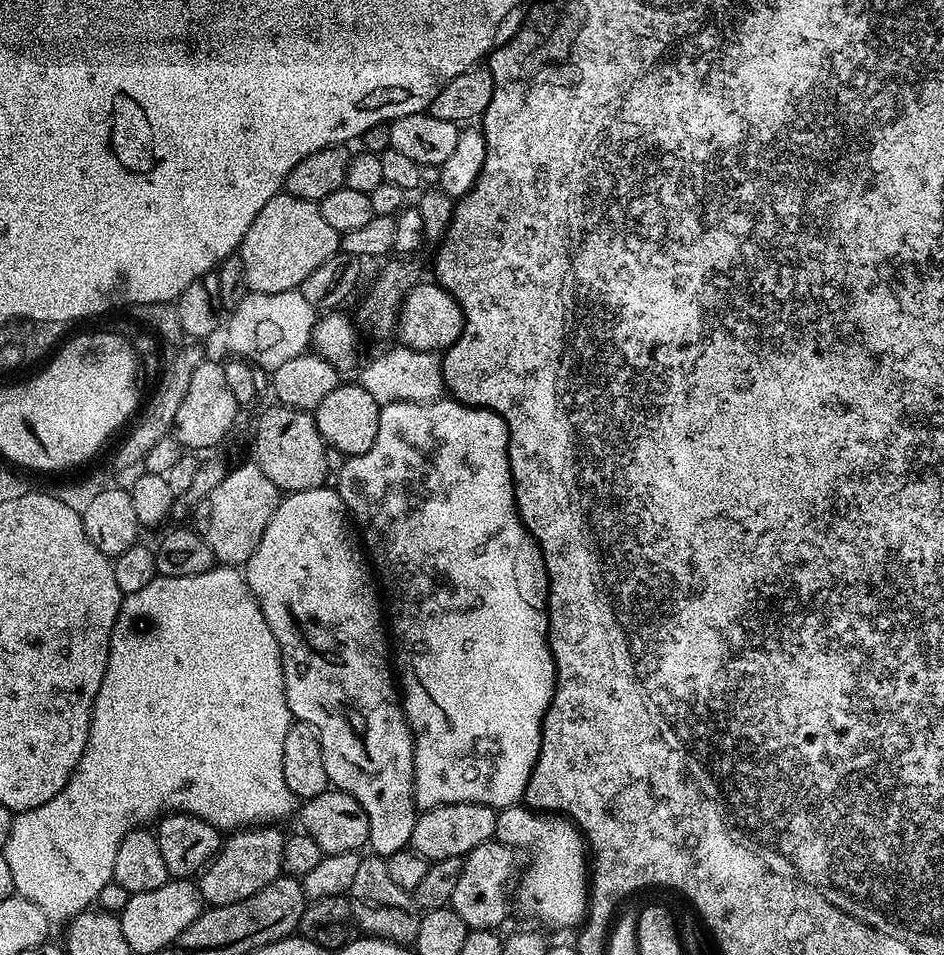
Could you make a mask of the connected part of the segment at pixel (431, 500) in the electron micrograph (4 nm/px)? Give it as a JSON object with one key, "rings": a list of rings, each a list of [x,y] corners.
{"rings":[[[441,398],[430,404],[395,400],[394,403],[381,407],[378,434],[370,450],[364,454],[349,456],[344,462],[340,468],[338,491],[344,499],[349,517],[362,537],[363,551],[378,577],[378,584],[386,601],[386,624],[394,645],[394,664],[398,669],[398,684],[402,689],[404,719],[412,729],[417,809],[427,810],[435,808],[437,804],[458,802],[485,804],[497,810],[519,805],[524,799],[526,782],[530,782],[532,768],[540,753],[544,712],[556,692],[556,663],[552,660],[552,651],[548,645],[547,615],[541,609],[539,612],[520,593],[547,593],[548,575],[544,555],[540,553],[540,548],[516,511],[516,491],[512,489],[512,471],[508,461],[508,427],[504,425],[504,419],[496,412],[489,412],[487,408],[473,408],[455,398]]]}

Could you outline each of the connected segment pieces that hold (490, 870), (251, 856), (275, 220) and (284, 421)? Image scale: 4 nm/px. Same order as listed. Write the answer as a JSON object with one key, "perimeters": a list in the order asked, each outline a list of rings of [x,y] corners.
{"perimeters":[[[[493,838],[482,846],[470,850],[464,857],[462,874],[458,886],[454,886],[450,907],[456,911],[458,918],[466,922],[472,930],[496,930],[508,916],[508,887],[516,876],[516,856],[507,844],[501,844]]],[[[249,826],[236,830],[223,841],[218,855],[199,873],[198,887],[203,903],[208,906],[242,902],[262,886],[274,882],[281,875],[284,863],[285,833],[280,833],[276,826]]],[[[278,194],[258,210],[254,222],[250,222],[250,230],[242,238],[238,255],[242,258],[242,270],[244,271],[244,283],[253,292],[262,294],[282,294],[283,292],[295,292],[299,289],[300,284],[326,258],[330,258],[335,252],[340,251],[341,233],[334,230],[334,226],[326,223],[326,218],[322,218],[322,210],[319,203],[315,200],[306,198],[294,198],[287,194]]],[[[273,403],[273,408],[268,408],[256,420],[256,437],[252,440],[252,452],[254,463],[260,467],[262,474],[274,482],[274,486],[281,493],[291,494],[294,492],[305,492],[315,488],[325,487],[328,476],[328,453],[325,440],[319,433],[315,418],[311,411],[302,408],[291,408],[285,404]]]]}

